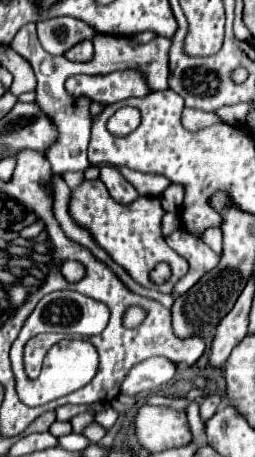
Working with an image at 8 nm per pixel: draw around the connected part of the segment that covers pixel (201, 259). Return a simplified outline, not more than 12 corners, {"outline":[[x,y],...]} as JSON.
{"outline":[[184,230],[166,238],[168,246],[190,262],[176,282],[174,296],[190,290],[220,256]]}

